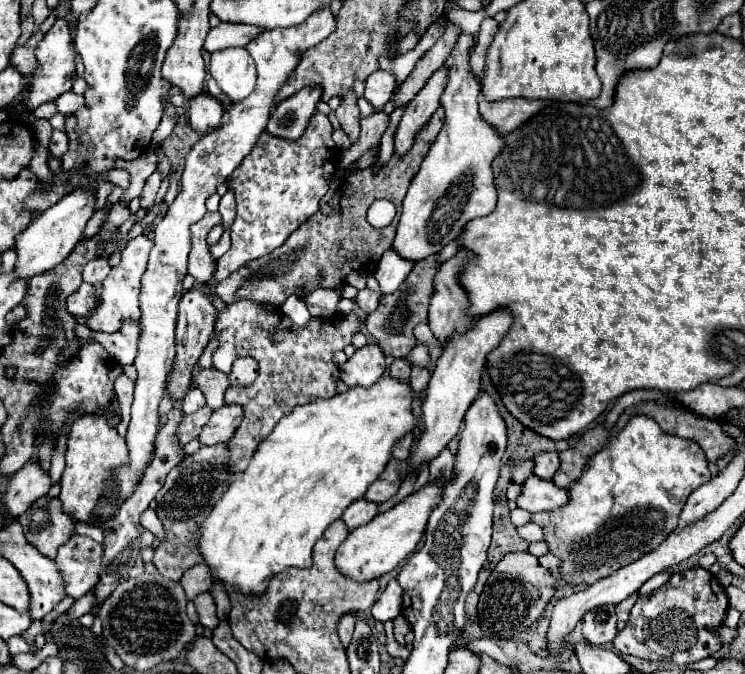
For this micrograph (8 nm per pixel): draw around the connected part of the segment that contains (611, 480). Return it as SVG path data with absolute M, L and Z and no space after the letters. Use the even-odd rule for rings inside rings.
M634 416L626 428L610 442L608 448L594 454L578 484L570 488L570 504L552 510L532 514L532 522L544 528L546 544L550 552L562 560L562 576L568 584L594 584L600 578L610 576L626 564L632 564L646 552L652 552L666 540L666 536L676 528L676 518L686 502L686 496L698 486L712 480L708 460L702 448L694 440L664 434L654 418Z

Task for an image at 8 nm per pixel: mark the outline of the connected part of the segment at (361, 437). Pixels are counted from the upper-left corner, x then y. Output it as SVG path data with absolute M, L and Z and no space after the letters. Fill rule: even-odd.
M384 374L378 384L370 388L352 386L348 392L340 392L328 400L318 398L284 416L274 432L258 446L250 468L246 468L238 480L234 478L230 482L228 492L202 522L198 544L204 562L212 568L212 576L222 580L228 592L236 586L246 594L262 594L266 580L272 574L278 574L288 566L310 568L312 546L324 530L342 516L348 504L362 498L368 486L384 472L386 464L392 460L396 440L414 432L416 420L412 414L412 402L412 384Z

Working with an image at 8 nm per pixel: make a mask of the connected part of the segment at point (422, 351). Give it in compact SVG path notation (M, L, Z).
M416 344L414 350L406 356L406 360L408 360L412 366L414 366L414 364L418 364L418 366L426 366L428 360L430 360L430 356L428 356L428 348L426 348L424 344Z

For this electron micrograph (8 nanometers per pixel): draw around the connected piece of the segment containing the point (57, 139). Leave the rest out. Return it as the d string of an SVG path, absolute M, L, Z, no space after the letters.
M54 130L54 132L52 132L52 140L50 140L50 152L52 152L52 156L62 158L62 156L66 154L68 146L70 146L68 134L62 132L62 130Z

